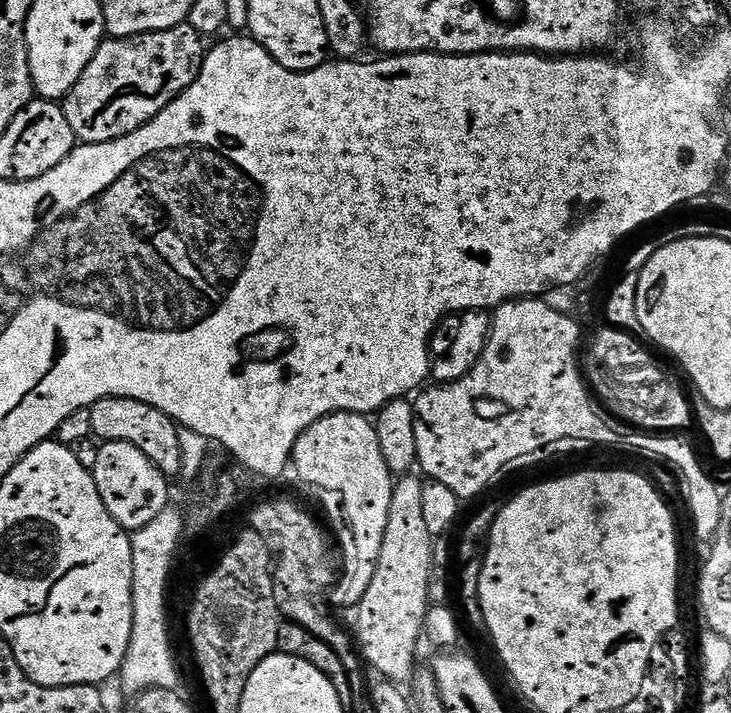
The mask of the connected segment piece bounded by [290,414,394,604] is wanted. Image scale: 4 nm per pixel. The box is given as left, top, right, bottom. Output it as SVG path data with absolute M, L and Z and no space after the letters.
M337 414L322 418L298 438L290 464L294 472L296 468L296 476L302 483L328 493L328 502L334 506L333 514L348 522L352 554L360 564L359 576L348 584L348 598L352 604L359 603L381 554L394 487L394 474L382 458L382 446L378 446L376 425L364 414Z

